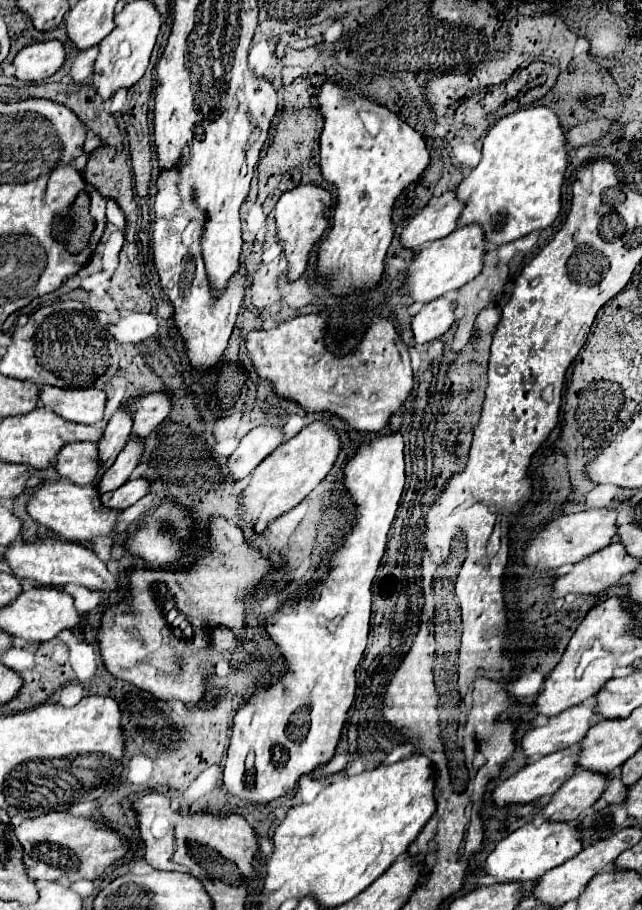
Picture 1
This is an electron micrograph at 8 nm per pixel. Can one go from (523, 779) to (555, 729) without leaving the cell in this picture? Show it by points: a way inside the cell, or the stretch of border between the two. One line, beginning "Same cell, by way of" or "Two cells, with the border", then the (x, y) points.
Two cells, with the border (528, 762), (536, 761), (538, 758), (542, 758), (542, 756), (547, 756), (553, 754), (554, 752), (565, 750), (570, 746), (579, 745)

